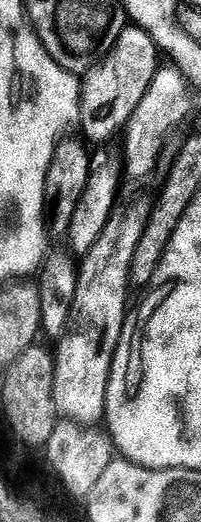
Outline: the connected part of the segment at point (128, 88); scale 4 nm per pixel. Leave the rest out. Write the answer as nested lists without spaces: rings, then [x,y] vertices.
[[[127,26],[118,36],[104,62],[105,70],[92,70],[82,80],[79,125],[94,144],[110,141],[127,127],[134,110],[142,102],[160,69],[160,51],[150,35],[135,26]]]

